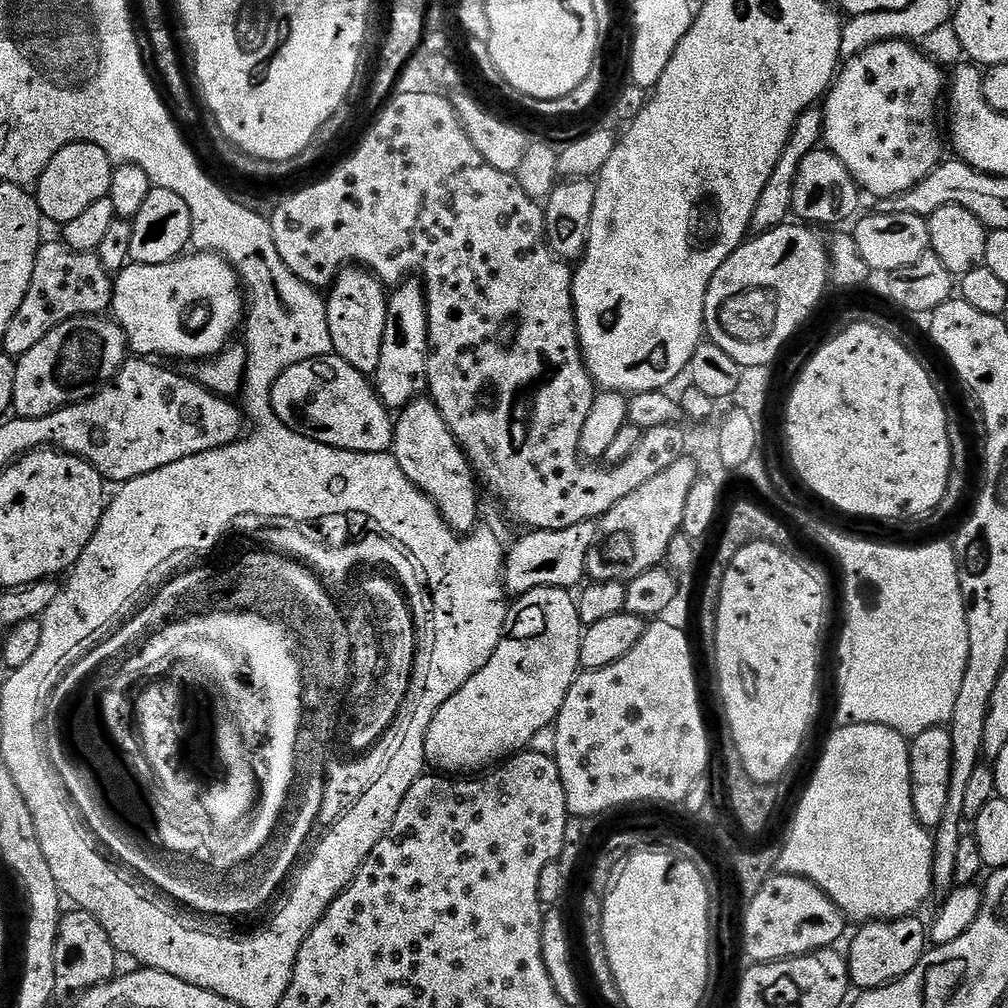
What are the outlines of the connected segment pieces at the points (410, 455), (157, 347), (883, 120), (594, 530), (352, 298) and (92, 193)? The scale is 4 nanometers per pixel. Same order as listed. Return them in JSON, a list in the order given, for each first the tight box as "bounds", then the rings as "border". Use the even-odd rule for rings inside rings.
[{"bounds":[392,395,480,534],"border":[[[427,395],[411,400],[399,409],[392,430],[393,458],[402,466],[402,474],[418,486],[436,503],[442,518],[457,534],[467,534],[477,527],[480,516],[480,500],[476,497],[478,480],[468,463],[468,455],[454,438],[450,426],[442,418],[438,406]]]},{"bounds":[110,251,246,362],"border":[[[193,251],[191,254],[185,254],[179,260],[171,260],[165,264],[158,266],[146,266],[145,264],[129,263],[120,272],[115,275],[112,285],[112,307],[110,309],[111,315],[117,324],[121,326],[124,334],[128,340],[129,349],[139,357],[142,358],[160,358],[156,356],[177,356],[180,360],[192,360],[191,362],[199,362],[208,360],[211,356],[217,356],[220,352],[224,351],[229,344],[233,343],[234,337],[232,336],[241,331],[242,325],[246,320],[246,293],[240,283],[240,275],[232,269],[232,263],[224,259],[218,252],[198,252]],[[195,304],[205,304],[208,307],[208,317],[204,320],[204,325],[201,326],[197,332],[191,332],[190,329],[184,328],[184,319],[188,316],[188,311],[191,310]]]},{"bounds":[822,40,946,198],"border":[[[906,40],[878,42],[839,69],[822,104],[822,144],[852,172],[867,195],[887,198],[902,194],[940,163],[936,103],[946,96],[944,72],[927,53]]]},{"bounds":[503,521,598,597],"border":[[[593,521],[578,522],[578,526],[566,526],[566,530],[528,530],[523,534],[504,557],[503,584],[509,597],[525,596],[535,588],[572,590],[575,584],[585,583],[588,555],[598,539],[598,528]]]},{"bounds":[326,266,389,377],"border":[[[345,266],[340,269],[336,281],[326,292],[326,322],[330,326],[330,342],[332,351],[340,356],[354,370],[358,370],[363,376],[375,377],[378,370],[378,362],[382,359],[382,334],[386,334],[386,310],[388,309],[389,293],[380,279],[373,276],[366,268],[359,266]]]},{"bounds":[34,144,113,226],"border":[[[67,144],[50,158],[46,170],[42,170],[40,179],[34,185],[36,204],[45,221],[53,220],[57,226],[74,222],[85,210],[90,210],[94,202],[106,200],[110,190],[110,178],[113,170],[112,159],[102,150],[102,146],[93,144]]]}]

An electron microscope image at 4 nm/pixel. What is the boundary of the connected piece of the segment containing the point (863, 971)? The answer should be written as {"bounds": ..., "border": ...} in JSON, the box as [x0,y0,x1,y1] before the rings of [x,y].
{"bounds":[846,915,930,989],"border":[[[919,915],[903,916],[897,920],[869,920],[861,923],[852,941],[849,939],[846,959],[848,978],[857,989],[881,988],[902,979],[924,957],[930,947],[930,932]]]}

